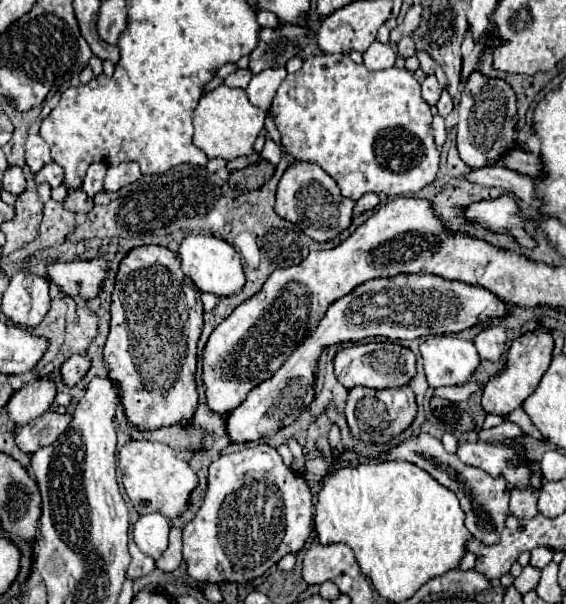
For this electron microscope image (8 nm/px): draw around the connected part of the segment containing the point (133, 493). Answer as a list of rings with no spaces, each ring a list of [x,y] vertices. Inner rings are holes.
[[[131,440],[119,452],[119,468],[123,472],[123,486],[139,514],[159,512],[165,518],[173,520],[189,508],[189,496],[197,488],[199,478],[191,466],[177,458],[175,450],[167,444]]]

